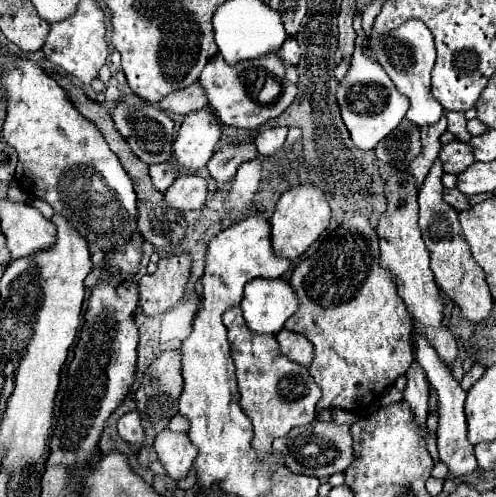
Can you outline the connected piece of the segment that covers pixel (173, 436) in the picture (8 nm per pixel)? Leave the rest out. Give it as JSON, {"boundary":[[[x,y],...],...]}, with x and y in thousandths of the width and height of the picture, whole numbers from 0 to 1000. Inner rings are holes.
{"boundary":[[[343,863],[315,875],[310,903],[339,956],[355,968],[379,956],[387,928],[399,915],[399,903],[387,895],[375,871],[351,871]]]}

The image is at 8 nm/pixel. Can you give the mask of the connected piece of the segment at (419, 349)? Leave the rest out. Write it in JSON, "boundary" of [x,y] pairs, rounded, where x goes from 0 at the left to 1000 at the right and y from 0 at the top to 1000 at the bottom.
{"boundary":[[[839,670],[835,674],[835,702],[839,702],[839,722],[851,734],[867,775],[879,783],[883,791],[883,911],[887,924],[903,936],[903,964],[919,964],[944,952],[956,952],[964,944],[960,920],[956,920],[956,899],[952,891],[944,891],[944,863],[940,863],[940,839],[935,839],[935,807],[940,807],[940,787],[927,779],[927,771],[919,771],[911,763],[911,751],[903,738],[891,734],[891,726],[883,722],[879,706],[863,694],[863,686]]]}

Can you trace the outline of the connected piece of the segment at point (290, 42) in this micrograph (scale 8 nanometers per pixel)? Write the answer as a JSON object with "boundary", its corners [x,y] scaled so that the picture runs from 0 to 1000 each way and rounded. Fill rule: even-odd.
{"boundary":[[[577,78],[569,99],[565,99],[565,115],[581,127],[581,131],[601,131],[605,123],[605,95],[597,87],[597,78]]]}

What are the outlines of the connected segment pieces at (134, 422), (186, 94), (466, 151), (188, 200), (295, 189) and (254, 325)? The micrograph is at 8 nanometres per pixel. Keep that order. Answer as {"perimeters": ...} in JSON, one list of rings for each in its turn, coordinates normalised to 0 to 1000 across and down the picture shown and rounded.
{"perimeters":[[[[274,827],[266,831],[254,831],[242,839],[238,847],[238,871],[242,879],[266,895],[266,899],[286,899],[290,891],[290,863],[286,863],[286,851],[282,851],[282,839]]],[[[403,163],[387,167],[375,179],[351,183],[347,191],[339,191],[323,203],[323,215],[335,219],[339,227],[351,227],[351,231],[375,231],[375,227],[407,219],[415,211],[419,211],[419,195],[411,191],[411,183],[403,175]]],[[[927,284],[891,292],[887,320],[891,320],[895,344],[911,348],[911,352],[927,352],[927,344],[935,344],[935,340],[944,340],[944,332],[960,328],[960,316],[952,312],[952,296],[944,296],[940,288],[927,288]]],[[[375,348],[355,356],[355,364],[339,376],[331,388],[331,400],[343,416],[359,425],[399,425],[411,416],[419,380],[415,380],[415,360],[395,352],[395,348]]],[[[589,372],[581,384],[565,392],[565,404],[556,408],[556,425],[544,441],[552,505],[581,521],[605,517],[649,473],[649,465],[661,457],[661,445],[665,445],[665,416],[645,376]]],[[[520,557],[496,569],[484,618],[508,666],[556,674],[573,662],[577,642],[585,642],[601,626],[601,598],[593,594],[577,561]]]]}

